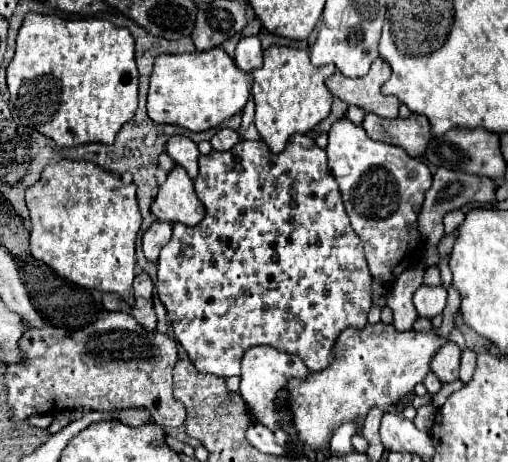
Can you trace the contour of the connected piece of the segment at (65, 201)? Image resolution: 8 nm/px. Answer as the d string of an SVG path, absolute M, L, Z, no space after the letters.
M59 161L53 165L47 165L41 173L41 179L27 189L27 209L31 213L31 255L39 261L43 261L45 265L49 265L57 275L69 279L71 283L79 285L79 287L87 287L87 289L99 289L99 291L111 291L121 295L129 305L133 305L133 277L135 277L135 239L141 227L141 213L137 207L137 197L135 197L135 185L133 183L123 183L119 177L111 175L105 169L99 169L95 163L79 163L79 161Z

